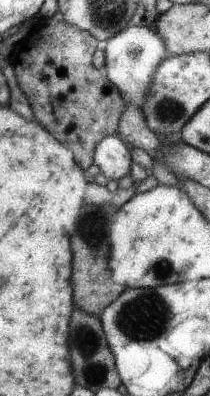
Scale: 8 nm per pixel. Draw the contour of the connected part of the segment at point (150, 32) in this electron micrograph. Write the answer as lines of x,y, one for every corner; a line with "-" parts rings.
129,24
127,29
119,31
117,35
108,39
104,43
103,49
106,53
105,68
109,79
119,87
127,104
136,104
141,108
147,99
147,93
151,91
153,78
159,65
169,58
163,35
159,35
159,31
155,28

